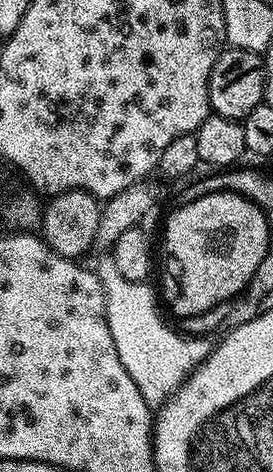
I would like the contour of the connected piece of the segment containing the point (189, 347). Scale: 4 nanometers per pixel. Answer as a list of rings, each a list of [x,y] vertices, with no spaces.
[[[103,258],[97,265],[97,271],[105,290],[107,321],[115,339],[117,354],[125,370],[129,370],[129,378],[137,382],[137,390],[141,390],[145,402],[152,406],[162,406],[207,359],[213,347],[212,341],[207,341],[210,340],[207,338],[192,338],[182,331],[174,332],[163,321],[164,313],[157,303],[156,289],[154,292],[150,288],[152,285],[147,282],[138,284],[121,278],[121,273],[117,271],[117,262]]]

